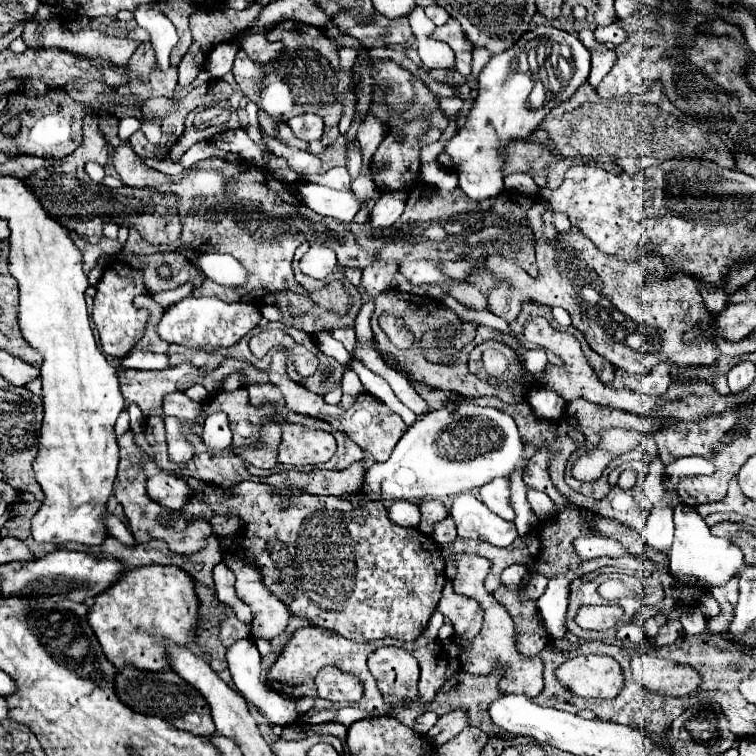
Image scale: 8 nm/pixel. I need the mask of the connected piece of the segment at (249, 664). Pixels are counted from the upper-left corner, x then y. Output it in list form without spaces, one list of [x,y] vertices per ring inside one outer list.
[[[241,639],[237,641],[235,645],[231,645],[227,649],[227,663],[229,663],[229,671],[231,671],[231,677],[233,677],[233,683],[237,687],[237,691],[241,693],[241,697],[253,705],[263,719],[271,721],[273,725],[291,725],[295,719],[297,719],[297,713],[295,713],[295,699],[291,697],[283,697],[281,693],[275,693],[267,683],[261,683],[259,675],[261,675],[261,657],[259,657],[259,651],[255,647],[255,643],[251,639]]]

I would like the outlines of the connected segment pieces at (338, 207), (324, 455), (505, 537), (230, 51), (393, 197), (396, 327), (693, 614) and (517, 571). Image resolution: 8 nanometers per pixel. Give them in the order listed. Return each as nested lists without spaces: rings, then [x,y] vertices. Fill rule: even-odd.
[[[295,183],[295,189],[301,201],[321,215],[351,222],[359,211],[359,201],[351,191],[327,191],[327,187],[315,183]]]
[[[284,421],[282,423],[279,463],[305,467],[325,463],[335,453],[335,437],[323,429],[309,429],[305,425]]]
[[[463,493],[453,499],[451,517],[457,525],[459,537],[483,539],[497,547],[509,547],[517,537],[517,529],[511,521],[489,511],[487,505],[471,493]]]
[[[219,43],[207,61],[207,71],[213,73],[213,77],[223,77],[227,71],[231,71],[233,67],[233,57],[239,51],[239,47],[235,47],[233,43]]]
[[[383,193],[371,211],[373,227],[391,227],[403,213],[409,193]]]
[[[381,315],[379,317],[379,327],[385,331],[385,335],[389,337],[389,341],[397,347],[411,347],[413,337],[411,333],[403,327],[403,323],[393,317],[393,315]]]
[[[695,607],[695,609],[687,609],[683,615],[681,615],[681,623],[683,623],[683,629],[687,635],[699,635],[703,633],[703,629],[707,627],[705,625],[705,615]]]
[[[511,565],[501,573],[501,581],[509,589],[515,589],[525,583],[525,575],[527,575],[527,569],[523,569],[523,565]]]

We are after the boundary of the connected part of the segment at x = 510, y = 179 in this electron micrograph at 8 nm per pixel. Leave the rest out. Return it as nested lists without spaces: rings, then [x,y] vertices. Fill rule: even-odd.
[[[529,173],[507,175],[505,177],[505,187],[513,189],[513,191],[517,191],[521,195],[527,195],[527,197],[535,197],[537,195],[537,185],[535,185],[535,181],[531,179]]]

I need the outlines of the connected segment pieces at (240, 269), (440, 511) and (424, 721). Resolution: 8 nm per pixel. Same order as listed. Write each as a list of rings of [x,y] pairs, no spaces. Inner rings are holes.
[[[227,253],[201,255],[197,259],[197,265],[205,273],[205,277],[209,277],[211,281],[223,287],[245,287],[247,285],[249,271],[233,255],[227,255]]]
[[[431,499],[431,501],[423,501],[419,505],[421,509],[421,523],[419,523],[419,529],[425,533],[425,535],[431,535],[435,531],[435,523],[447,519],[447,509],[445,505],[441,505],[441,501],[437,499]]]
[[[427,711],[427,713],[423,713],[421,717],[419,717],[419,725],[417,725],[417,729],[421,731],[421,733],[427,733],[433,725],[435,725],[435,721],[439,719],[439,715],[437,713],[433,713],[433,711]]]

